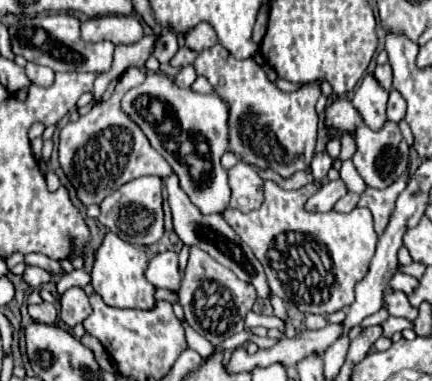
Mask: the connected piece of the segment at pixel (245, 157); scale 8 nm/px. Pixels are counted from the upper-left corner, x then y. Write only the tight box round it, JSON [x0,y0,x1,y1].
[193,44,323,178]

